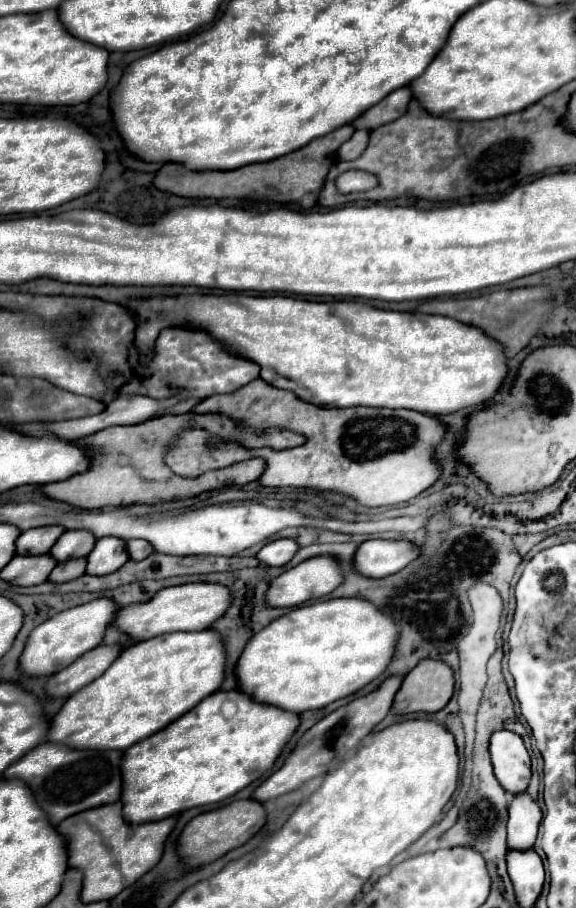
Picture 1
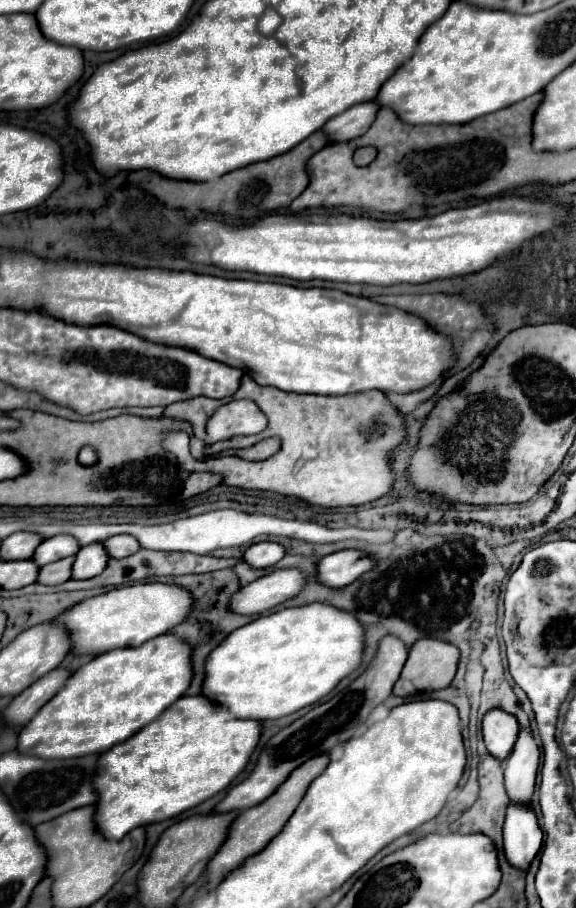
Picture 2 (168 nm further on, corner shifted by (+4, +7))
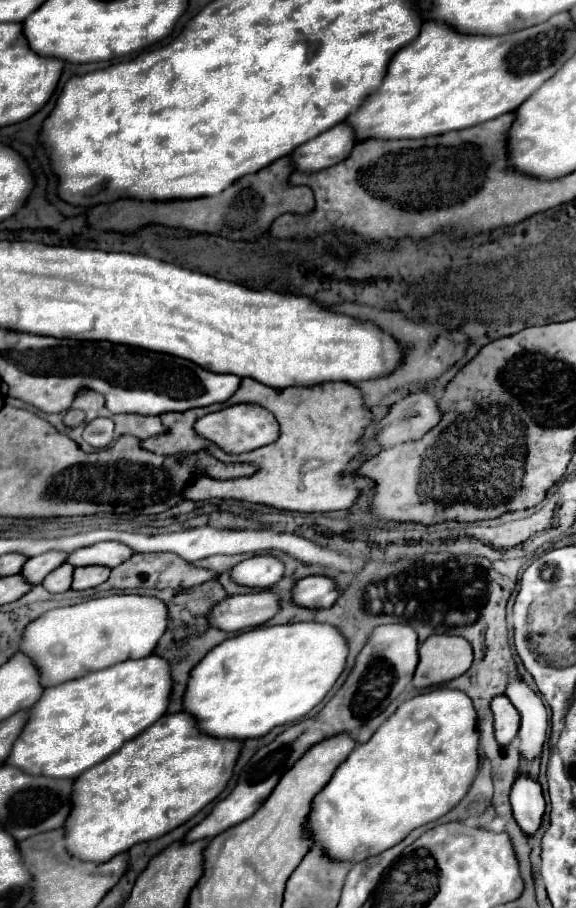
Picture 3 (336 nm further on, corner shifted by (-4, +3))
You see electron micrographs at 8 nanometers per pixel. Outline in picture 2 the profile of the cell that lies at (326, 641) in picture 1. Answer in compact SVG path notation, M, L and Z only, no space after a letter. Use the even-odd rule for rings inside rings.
M313 602L297 608L283 608L279 612L261 616L243 628L237 628L227 636L223 644L207 658L207 678L203 694L225 706L235 718L273 720L289 716L305 706L319 702L327 696L343 678L361 666L365 652L365 628L357 620L355 612L335 608L331 604Z

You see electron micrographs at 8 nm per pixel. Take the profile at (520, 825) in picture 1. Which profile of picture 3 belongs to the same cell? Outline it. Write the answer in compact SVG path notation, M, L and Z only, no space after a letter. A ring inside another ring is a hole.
M513 676L507 682L505 694L521 714L521 728L519 728L521 754L527 760L539 758L547 734L547 710L541 698L527 686L527 682L521 676Z

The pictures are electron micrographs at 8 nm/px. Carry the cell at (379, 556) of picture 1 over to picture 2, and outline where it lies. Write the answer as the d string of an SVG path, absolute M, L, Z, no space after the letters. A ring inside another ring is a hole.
M339 550L321 558L317 570L319 580L331 588L341 588L355 582L365 572L373 570L377 560L361 550Z

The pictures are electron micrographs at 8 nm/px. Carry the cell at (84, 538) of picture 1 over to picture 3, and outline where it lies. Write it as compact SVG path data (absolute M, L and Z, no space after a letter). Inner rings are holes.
M51 550L47 554L41 554L37 558L29 558L23 568L21 568L21 576L29 582L29 584L41 584L43 578L55 570L57 566L61 566L67 560L67 554L59 552L59 550Z

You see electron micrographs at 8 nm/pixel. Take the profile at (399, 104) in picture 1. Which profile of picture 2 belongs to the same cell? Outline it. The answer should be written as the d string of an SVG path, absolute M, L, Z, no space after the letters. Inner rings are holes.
M377 100L355 104L353 108L345 110L343 114L331 118L325 124L323 130L329 134L329 140L331 142L347 142L347 140L353 140L357 136L363 136L371 128L371 124L377 118L379 108L381 106L379 106Z

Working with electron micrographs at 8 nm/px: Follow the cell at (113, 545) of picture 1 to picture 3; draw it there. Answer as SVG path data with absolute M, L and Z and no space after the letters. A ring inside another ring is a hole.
M85 566L85 568L75 568L73 572L73 590L87 590L103 584L109 578L109 568L103 566Z

